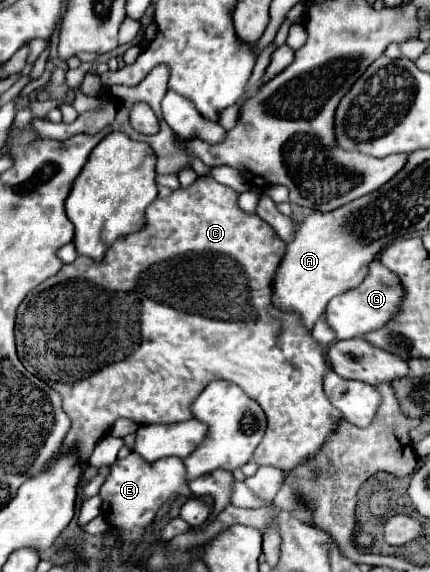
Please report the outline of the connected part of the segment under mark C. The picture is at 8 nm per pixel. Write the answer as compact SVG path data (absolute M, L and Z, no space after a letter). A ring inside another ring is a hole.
M204 176L198 178L190 188L174 190L170 198L160 200L156 198L148 210L146 210L146 228L128 236L118 238L110 250L106 252L104 260L92 262L86 256L78 256L72 264L66 264L60 268L60 272L48 280L44 280L40 286L36 286L18 306L16 316L16 346L18 346L18 358L20 362L30 370L42 376L42 380L54 388L62 396L62 408L68 414L72 426L70 432L64 438L62 452L66 452L70 446L76 446L84 466L88 464L88 458L96 446L96 442L110 432L112 424L118 418L130 418L136 424L170 424L170 422L184 422L192 418L190 404L194 402L200 388L204 388L212 380L228 380L238 384L252 400L256 400L268 418L268 428L264 434L264 440L254 452L254 460L258 464L268 464L274 468L296 468L302 462L316 456L326 442L326 438L338 428L338 422L344 418L338 408L334 408L322 388L322 378L330 370L330 362L320 348L320 344L312 338L310 330L300 322L300 316L296 312L284 312L278 310L272 304L272 280L280 266L280 260L286 254L286 244L276 236L270 224L266 224L258 214L246 214L236 204L238 192L218 184L214 178Z

